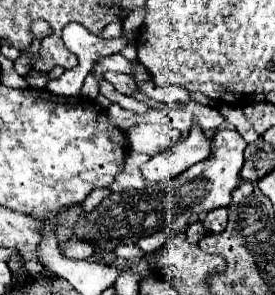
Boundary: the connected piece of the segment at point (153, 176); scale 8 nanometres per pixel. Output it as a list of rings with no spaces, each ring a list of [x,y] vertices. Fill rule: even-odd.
[[[192,126],[188,138],[176,142],[170,150],[152,156],[144,166],[142,174],[146,182],[168,182],[176,174],[182,174],[196,162],[210,156],[210,138],[204,136],[200,126]]]

